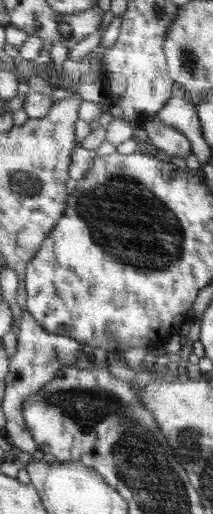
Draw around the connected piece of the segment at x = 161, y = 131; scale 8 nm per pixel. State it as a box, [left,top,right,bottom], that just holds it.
[141,118,191,160]

